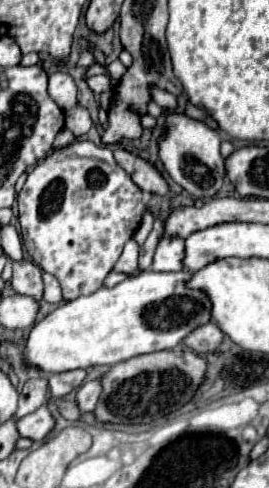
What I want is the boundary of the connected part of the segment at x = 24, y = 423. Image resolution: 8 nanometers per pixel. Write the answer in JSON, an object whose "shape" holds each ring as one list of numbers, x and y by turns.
{"shape":[[45,405,39,407,37,411,17,419,19,437,27,437,31,441,43,441,47,437,47,433,53,429,53,425,55,425,55,421]]}

